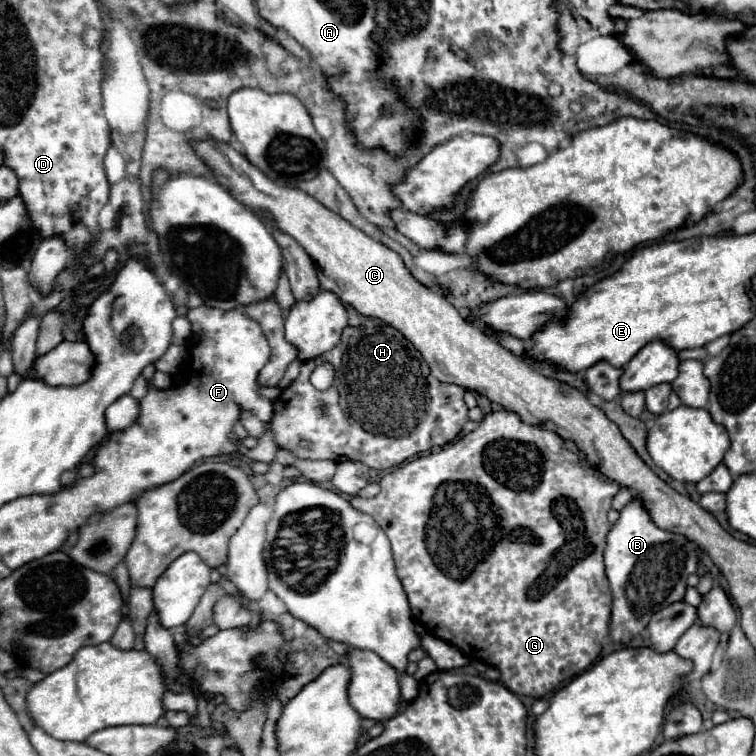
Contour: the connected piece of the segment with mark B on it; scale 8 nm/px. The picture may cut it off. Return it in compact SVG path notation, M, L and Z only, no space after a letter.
M633 499L623 511L619 521L611 527L605 547L605 569L613 595L609 637L615 643L629 643L639 635L651 615L665 605L681 601L685 595L685 581L697 571L695 543L687 537L659 529L639 499Z

